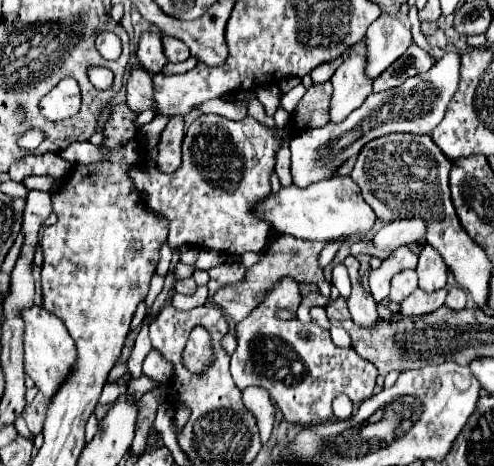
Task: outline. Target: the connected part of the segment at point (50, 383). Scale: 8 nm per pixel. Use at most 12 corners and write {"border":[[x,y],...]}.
{"border":[[21,309],[25,373],[51,399],[77,351],[63,321]]}

